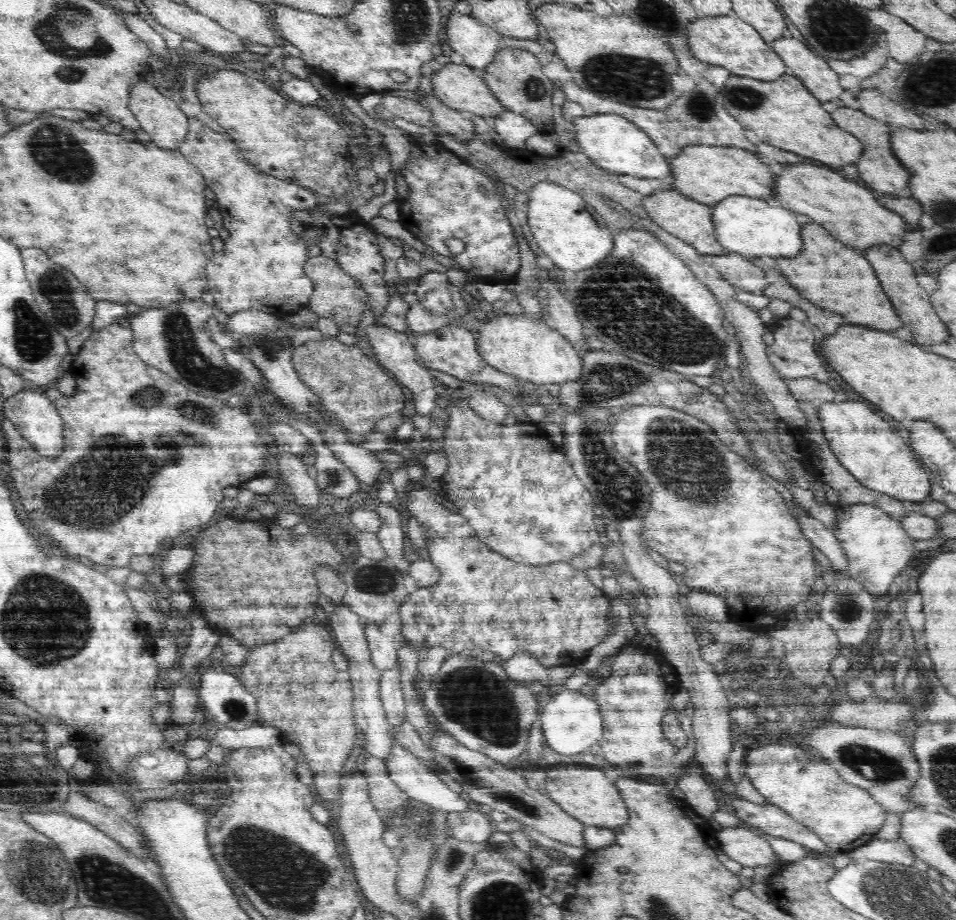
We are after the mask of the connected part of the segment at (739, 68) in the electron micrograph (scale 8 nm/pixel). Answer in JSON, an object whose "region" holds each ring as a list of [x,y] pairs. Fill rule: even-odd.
{"region":[[[734,11],[727,15],[707,16],[688,26],[688,48],[692,56],[700,62],[714,66],[723,66],[732,75],[755,77],[756,80],[778,80],[780,76],[790,75],[791,71],[784,61],[773,51],[760,33]]]}

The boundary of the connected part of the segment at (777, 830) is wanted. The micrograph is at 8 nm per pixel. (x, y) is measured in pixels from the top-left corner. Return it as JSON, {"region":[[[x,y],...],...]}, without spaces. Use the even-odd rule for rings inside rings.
{"region":[[[738,798],[734,802],[734,810],[741,821],[761,829],[765,834],[794,841],[802,845],[809,853],[833,854],[833,850],[826,847],[820,836],[796,822],[790,814],[776,807],[775,804],[756,806],[744,798]]]}

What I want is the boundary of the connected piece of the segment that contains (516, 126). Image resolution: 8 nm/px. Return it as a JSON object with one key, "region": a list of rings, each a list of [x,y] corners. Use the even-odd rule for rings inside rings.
{"region":[[[509,110],[487,118],[487,123],[502,138],[506,146],[514,149],[526,149],[526,140],[541,132],[533,122]]]}

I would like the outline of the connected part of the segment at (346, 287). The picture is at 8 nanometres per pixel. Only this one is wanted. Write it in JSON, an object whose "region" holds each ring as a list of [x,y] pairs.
{"region":[[[323,254],[310,257],[304,264],[304,272],[314,283],[314,294],[312,294],[310,302],[308,302],[308,307],[316,312],[319,317],[330,318],[338,327],[344,326],[344,324],[356,326],[356,320],[359,318],[361,310],[365,307],[363,302],[367,298],[365,298],[363,290],[359,288],[359,284],[353,282],[348,274],[340,270],[336,260],[329,259]]]}

